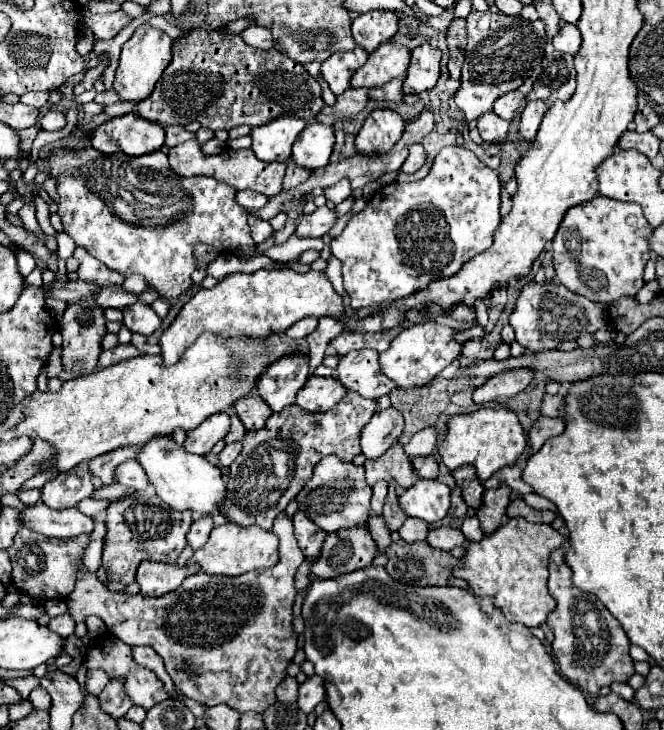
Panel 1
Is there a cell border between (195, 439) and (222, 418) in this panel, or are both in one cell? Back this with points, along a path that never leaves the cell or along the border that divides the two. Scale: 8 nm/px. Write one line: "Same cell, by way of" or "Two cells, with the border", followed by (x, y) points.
Same cell, by way of (207, 430)

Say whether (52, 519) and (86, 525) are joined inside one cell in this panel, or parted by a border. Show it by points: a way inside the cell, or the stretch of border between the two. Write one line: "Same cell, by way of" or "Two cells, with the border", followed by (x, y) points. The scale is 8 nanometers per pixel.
Same cell, by way of (63, 519)

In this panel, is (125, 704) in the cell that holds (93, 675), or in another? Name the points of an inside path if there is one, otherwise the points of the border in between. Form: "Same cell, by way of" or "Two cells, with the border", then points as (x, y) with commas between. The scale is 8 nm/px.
Two cells, with the border (96, 698), (100, 695), (100, 692), (102, 692), (102, 690), (104, 690), (104, 688), (111, 682), (111, 679)

